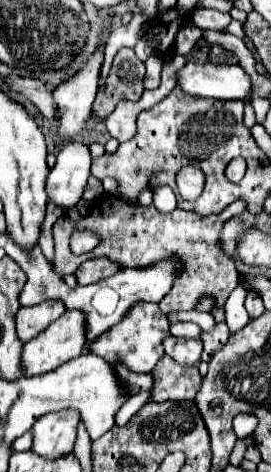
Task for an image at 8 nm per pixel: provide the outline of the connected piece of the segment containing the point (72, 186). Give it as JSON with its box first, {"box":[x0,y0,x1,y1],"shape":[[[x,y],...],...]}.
{"box":[47,141,91,209],"shape":[[[71,141],[57,155],[57,165],[47,177],[47,195],[53,203],[71,209],[83,195],[91,167],[91,153],[85,143]]]}

